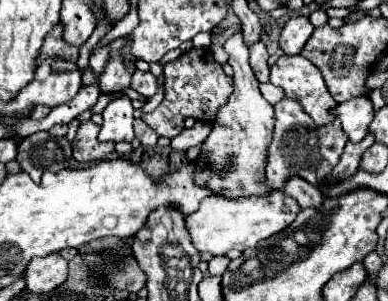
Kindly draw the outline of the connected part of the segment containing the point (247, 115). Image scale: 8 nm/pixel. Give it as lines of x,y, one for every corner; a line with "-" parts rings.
240,32
228,38
224,48
230,56
228,64
234,68
234,92
228,102
218,110
212,124
212,132
202,146
202,152
208,152
208,156
212,156
212,168
220,168
220,176
208,176
208,172
204,172
200,180
204,180
204,184
208,184
212,192
220,192
220,188
224,188
224,192
220,194
224,198
240,198
254,194
258,196
270,192
270,188
262,184
264,152
268,150
268,144
272,140
272,128
276,118
272,104
266,102
260,94
260,82
256,80
256,76
252,76
252,68
248,64
248,46
242,42

